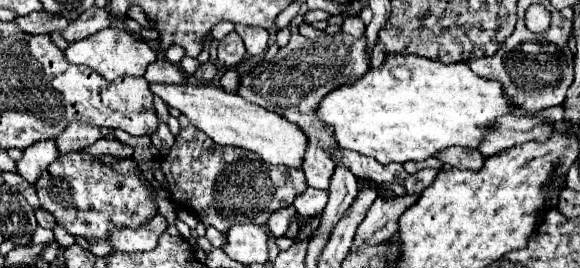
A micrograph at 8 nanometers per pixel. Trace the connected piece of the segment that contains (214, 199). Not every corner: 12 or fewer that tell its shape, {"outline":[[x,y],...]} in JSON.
{"outline":[[178,116],[168,198],[204,226],[264,224],[302,170],[212,144]]}

